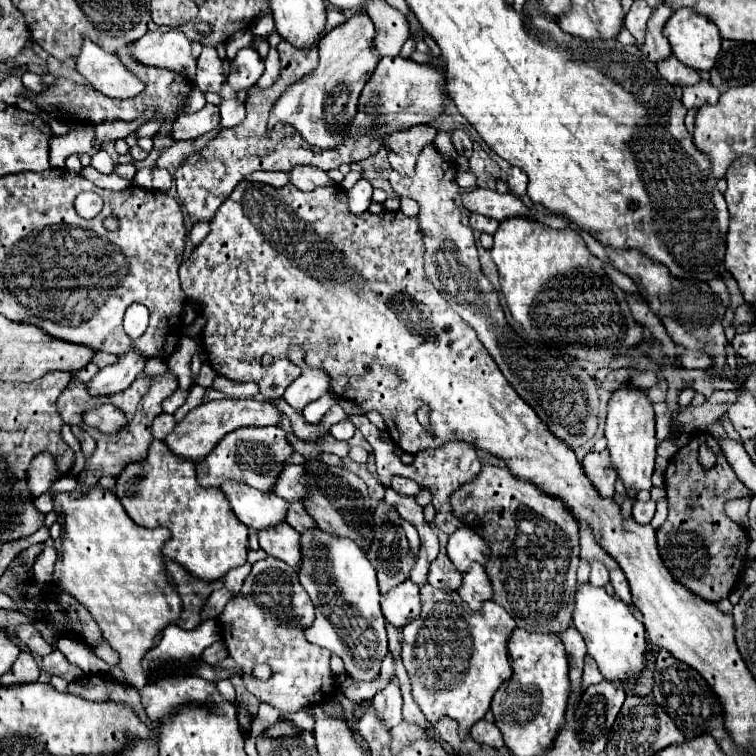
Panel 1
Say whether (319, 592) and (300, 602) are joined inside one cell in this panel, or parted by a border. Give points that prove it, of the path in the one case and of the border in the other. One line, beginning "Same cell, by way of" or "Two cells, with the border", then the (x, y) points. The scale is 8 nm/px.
Two cells, with the border (297, 568), (300, 583), (310, 596), (315, 607), (313, 625), (305, 630), (304, 635), (310, 643), (319, 645), (324, 649), (329, 649), (331, 654)

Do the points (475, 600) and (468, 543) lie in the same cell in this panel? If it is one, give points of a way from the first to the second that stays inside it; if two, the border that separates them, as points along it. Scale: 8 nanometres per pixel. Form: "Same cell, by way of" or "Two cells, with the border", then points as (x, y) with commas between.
Two cells, with the border (462, 573), (468, 572), (468, 569), (471, 567), (471, 564), (479, 563), (480, 565), (485, 566)

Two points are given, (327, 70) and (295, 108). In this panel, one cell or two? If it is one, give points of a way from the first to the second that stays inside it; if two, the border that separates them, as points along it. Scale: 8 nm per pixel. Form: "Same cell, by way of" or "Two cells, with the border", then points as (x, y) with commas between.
Same cell, by way of (296, 93)

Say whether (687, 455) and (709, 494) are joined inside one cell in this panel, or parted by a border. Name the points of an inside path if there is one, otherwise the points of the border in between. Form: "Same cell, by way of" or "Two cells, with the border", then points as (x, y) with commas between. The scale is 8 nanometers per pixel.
Same cell, by way of (706, 482)

